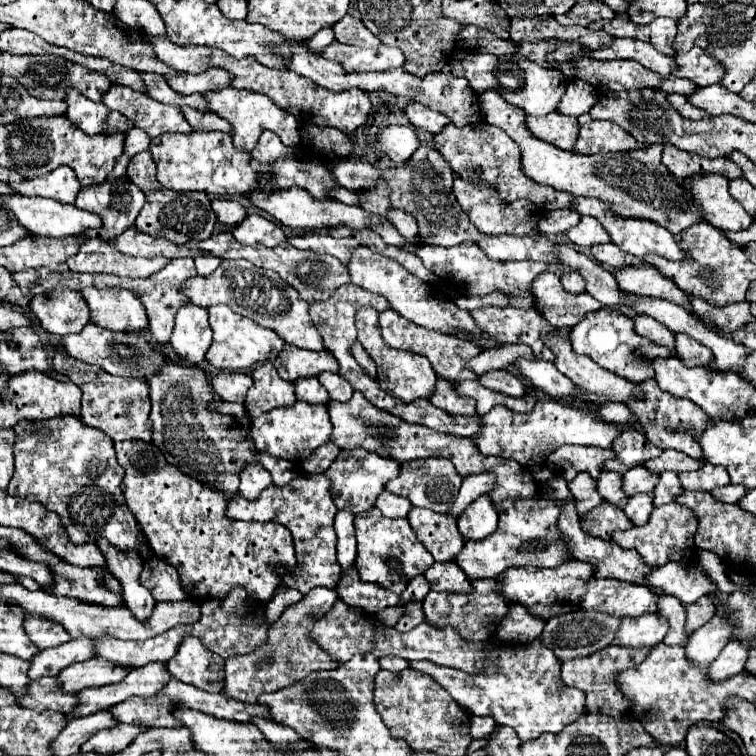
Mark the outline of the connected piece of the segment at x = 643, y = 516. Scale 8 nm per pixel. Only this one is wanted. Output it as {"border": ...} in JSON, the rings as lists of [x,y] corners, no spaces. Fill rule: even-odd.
{"border":[[[651,492],[647,494],[635,494],[629,498],[627,506],[623,508],[623,512],[627,514],[627,518],[635,524],[635,526],[645,526],[649,520],[649,514],[653,510],[653,500],[651,500]]]}

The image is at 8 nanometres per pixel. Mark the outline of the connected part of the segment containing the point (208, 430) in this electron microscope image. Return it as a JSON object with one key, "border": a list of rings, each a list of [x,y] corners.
{"border":[[[165,362],[159,368],[159,372],[147,376],[147,384],[149,384],[149,396],[151,396],[153,444],[167,456],[167,460],[171,464],[181,468],[189,476],[197,476],[199,480],[203,480],[203,484],[211,484],[213,488],[235,494],[239,490],[239,474],[249,464],[259,464],[265,470],[269,470],[271,476],[273,476],[273,482],[277,486],[285,486],[285,484],[293,482],[301,474],[297,464],[287,464],[287,460],[275,460],[273,456],[263,456],[263,454],[251,450],[249,440],[239,440],[241,424],[235,418],[215,414],[215,412],[209,412],[205,408],[205,404],[209,400],[213,400],[213,392],[211,392],[211,388],[207,384],[207,376],[205,376],[205,372],[201,368],[185,368],[181,364],[167,364]]]}

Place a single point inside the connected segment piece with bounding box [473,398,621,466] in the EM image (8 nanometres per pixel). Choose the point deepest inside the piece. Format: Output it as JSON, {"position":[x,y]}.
{"position":[529,438]}

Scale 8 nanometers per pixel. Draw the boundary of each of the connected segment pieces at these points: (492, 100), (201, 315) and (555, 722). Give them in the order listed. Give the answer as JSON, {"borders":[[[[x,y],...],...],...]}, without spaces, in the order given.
{"borders":[[[[497,92],[479,96],[479,104],[485,120],[505,130],[519,144],[521,166],[525,176],[529,176],[531,180],[549,184],[555,190],[563,190],[573,196],[599,198],[601,202],[607,202],[611,206],[611,212],[615,212],[615,216],[651,220],[667,228],[671,234],[681,234],[687,226],[705,222],[703,212],[695,204],[691,192],[687,192],[685,186],[671,176],[671,172],[661,164],[661,154],[655,156],[651,146],[645,150],[581,156],[533,138],[525,126],[525,112],[513,104],[507,104]]],[[[195,304],[179,308],[175,316],[175,328],[171,336],[171,346],[175,354],[193,366],[205,362],[205,352],[211,346],[211,328],[207,322],[207,310]]],[[[541,638],[529,644],[503,644],[487,640],[485,642],[485,664],[481,672],[469,674],[457,668],[437,666],[429,660],[409,662],[409,668],[431,676],[439,682],[453,700],[469,710],[475,716],[491,716],[497,724],[511,726],[521,740],[533,740],[545,732],[561,732],[567,724],[575,722],[583,712],[583,692],[575,688],[567,688],[559,680],[561,662],[555,660],[555,654],[543,646]]]]}

